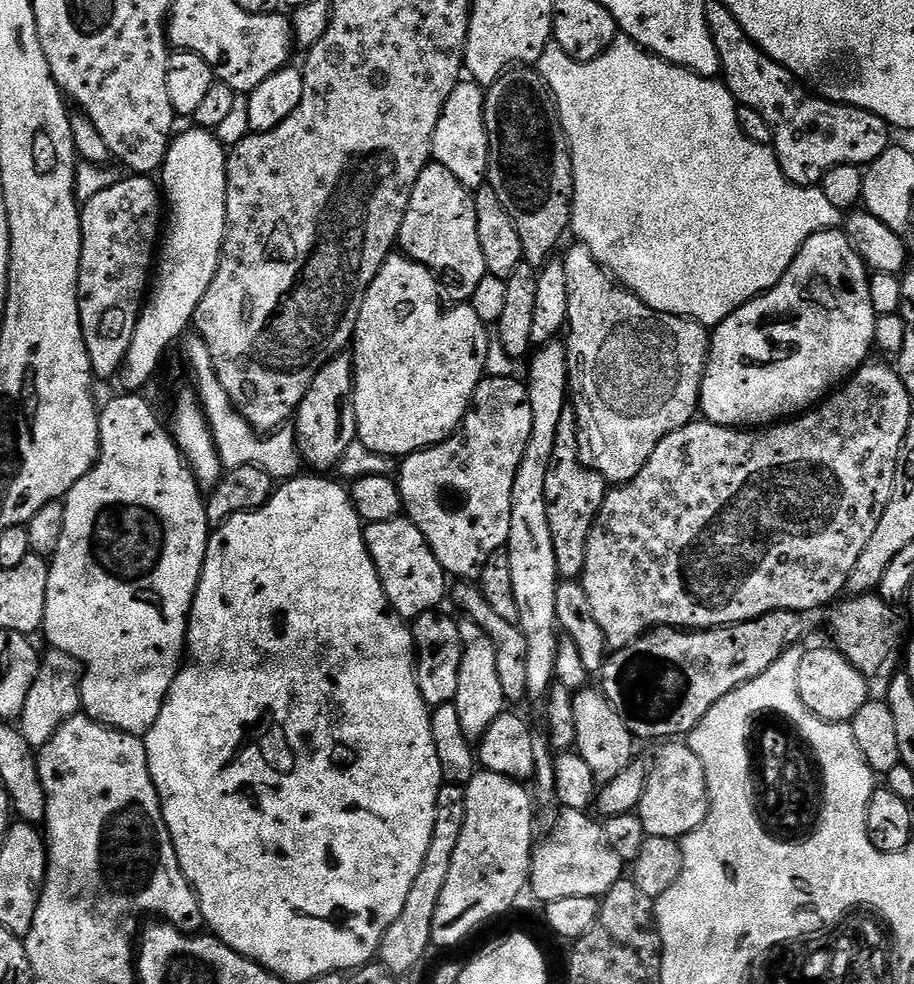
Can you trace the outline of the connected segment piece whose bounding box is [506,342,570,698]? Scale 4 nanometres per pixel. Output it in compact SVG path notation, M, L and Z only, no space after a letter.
M549 342L537 347L531 353L532 365L528 368L526 383L530 410L532 411L532 429L530 442L526 442L526 454L522 454L522 466L518 466L518 474L514 478L514 494L512 495L512 513L510 514L510 538L506 551L510 558L510 571L514 577L514 598L518 601L518 627L526 638L526 676L528 678L529 697L547 697L552 690L556 677L556 653L558 651L558 625L556 622L556 585L558 573L554 558L554 542L550 534L550 518L546 514L546 470L550 470L550 454L554 454L554 437L558 434L558 422L562 418L562 410L570 400L568 391L568 349L563 343Z

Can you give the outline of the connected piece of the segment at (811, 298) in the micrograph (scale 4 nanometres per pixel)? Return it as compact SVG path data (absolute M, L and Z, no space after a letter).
M826 228L824 231L806 238L802 250L790 262L786 274L774 285L770 291L763 292L761 296L755 296L750 302L746 302L734 314L730 314L718 325L710 336L708 346L708 365L704 367L702 378L702 390L700 391L700 412L703 419L712 424L721 424L727 428L751 429L753 426L768 426L781 418L791 418L813 406L819 405L847 377L856 371L869 359L868 351L873 351L874 322L877 315L874 306L870 302L870 282L868 281L870 269L865 264L854 246L850 242L847 231L840 228Z

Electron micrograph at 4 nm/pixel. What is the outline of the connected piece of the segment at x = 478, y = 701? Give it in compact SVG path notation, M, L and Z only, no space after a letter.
M464 618L458 623L458 634L464 643L464 653L458 678L458 694L454 703L466 738L478 742L484 737L486 730L490 730L494 718L498 718L506 711L502 678L498 676L498 658L494 642L490 642L486 630L482 630L478 622Z

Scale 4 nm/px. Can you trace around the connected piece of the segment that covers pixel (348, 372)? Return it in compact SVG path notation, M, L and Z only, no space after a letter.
M341 354L334 357L310 382L306 398L302 398L300 408L294 417L296 446L300 450L300 459L312 470L335 469L346 450L356 440L356 415L352 401L354 369L351 355Z

